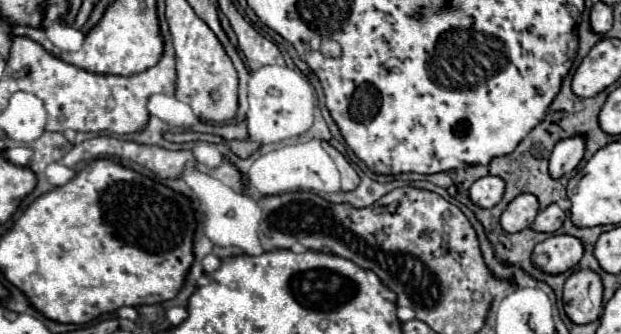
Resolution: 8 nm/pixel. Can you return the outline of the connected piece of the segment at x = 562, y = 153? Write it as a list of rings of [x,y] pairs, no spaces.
[[[574,136],[574,138],[566,138],[560,140],[550,156],[550,176],[554,178],[562,178],[566,174],[570,174],[578,162],[584,156],[584,138],[582,136]]]

